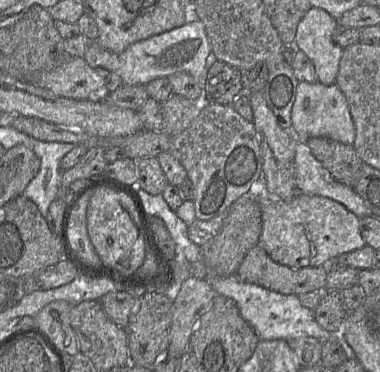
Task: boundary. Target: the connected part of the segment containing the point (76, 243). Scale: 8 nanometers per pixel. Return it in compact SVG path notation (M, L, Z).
M91 194L84 195L70 213L67 238L73 255L91 269L101 269L102 261L90 241L87 231L86 212Z

